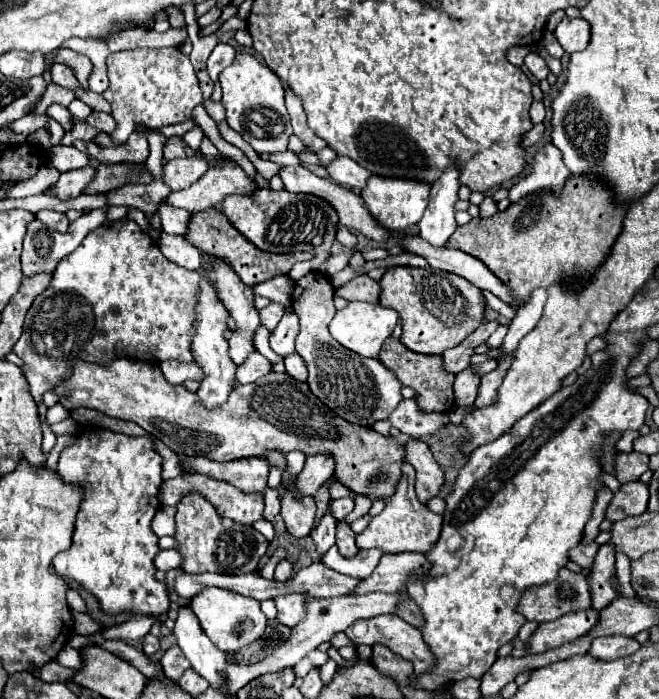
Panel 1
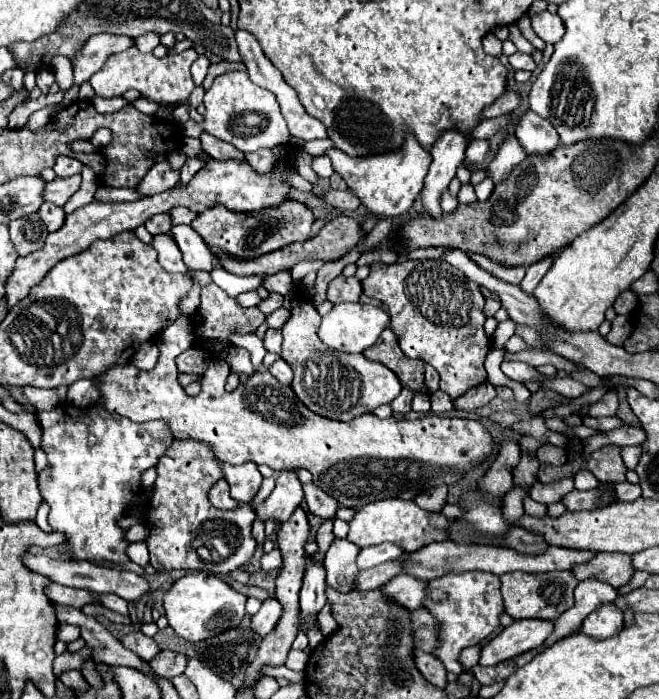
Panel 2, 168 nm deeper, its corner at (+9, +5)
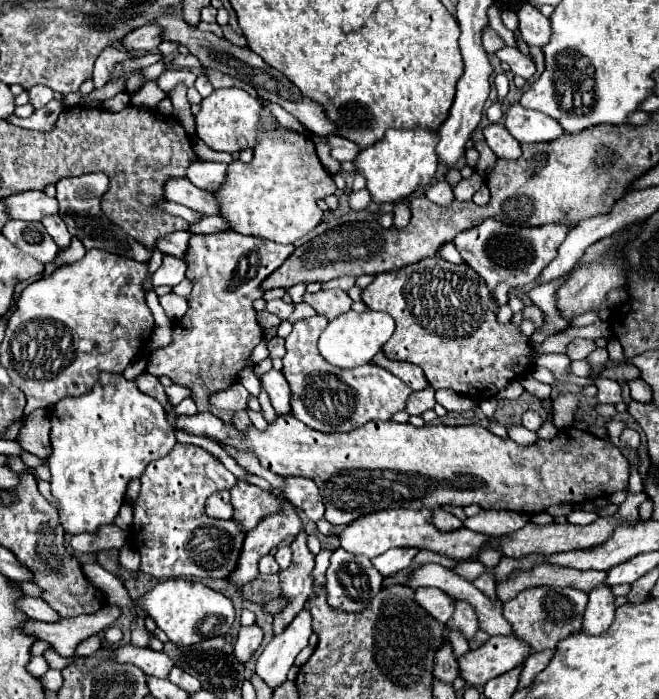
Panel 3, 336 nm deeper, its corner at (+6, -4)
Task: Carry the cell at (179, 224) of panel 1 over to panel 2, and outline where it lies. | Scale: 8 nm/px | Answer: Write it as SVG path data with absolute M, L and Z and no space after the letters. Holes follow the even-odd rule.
M173 207L173 209L171 209L173 225L179 225L179 223L187 223L187 225L189 225L195 217L197 217L197 213L193 213L193 211L187 209L187 207Z

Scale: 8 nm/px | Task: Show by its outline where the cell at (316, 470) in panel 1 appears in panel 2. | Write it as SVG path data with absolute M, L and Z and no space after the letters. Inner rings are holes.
M281 471L277 475L273 493L261 505L255 507L255 513L263 523L267 519L273 519L277 525L281 525L291 517L291 513L301 505L301 501L303 501L301 481L293 471Z

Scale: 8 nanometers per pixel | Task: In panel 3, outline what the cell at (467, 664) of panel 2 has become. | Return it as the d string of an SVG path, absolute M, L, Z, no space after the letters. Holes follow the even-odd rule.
M454 630L448 634L448 638L450 638L450 642L452 642L452 648L454 648L454 654L456 654L456 658L460 658L460 656L466 656L466 652L470 652L468 640L466 640L466 638L462 638L460 634L454 634Z

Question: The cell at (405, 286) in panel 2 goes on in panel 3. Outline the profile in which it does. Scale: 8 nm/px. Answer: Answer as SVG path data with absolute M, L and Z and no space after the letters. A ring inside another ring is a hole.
M436 256L404 266L394 272L382 272L374 278L372 284L364 288L362 300L370 310L386 312L396 322L396 332L386 342L384 354L390 360L404 360L420 366L424 370L428 384L434 390L448 388L468 396L474 402L482 402L486 398L496 396L514 378L534 370L534 366L528 364L528 354L530 354L528 340L520 334L520 328L514 326L512 322L498 324L496 320L498 306L490 296L486 282L482 282L480 274L470 270L470 266L466 264L456 266Z

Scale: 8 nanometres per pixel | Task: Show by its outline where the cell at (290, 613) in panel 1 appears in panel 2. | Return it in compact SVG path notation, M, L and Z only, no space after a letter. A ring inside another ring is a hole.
M275 599L263 601L261 609L251 617L251 631L261 637L267 635L275 627L275 621L279 621L279 613L281 613L281 605Z

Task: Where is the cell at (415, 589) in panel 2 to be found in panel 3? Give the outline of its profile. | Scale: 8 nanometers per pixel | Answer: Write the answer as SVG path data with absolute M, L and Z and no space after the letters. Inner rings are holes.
M418 588L414 596L416 596L416 602L428 614L432 614L440 624L446 624L454 612L454 600L440 588Z

